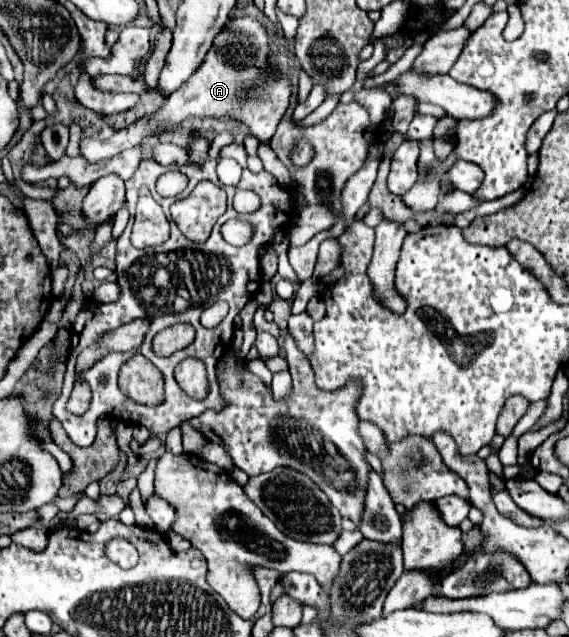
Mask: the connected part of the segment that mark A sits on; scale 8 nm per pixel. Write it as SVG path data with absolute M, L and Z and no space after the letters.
M238 17L226 23L226 29L214 39L214 45L210 53L206 55L206 61L200 65L200 69L182 85L182 89L174 91L164 105L152 113L144 115L142 119L136 119L128 127L116 131L110 139L98 141L82 137L80 151L82 157L88 161L100 161L114 157L122 153L124 149L140 145L146 137L162 135L168 129L178 127L188 117L222 117L230 115L240 121L244 121L252 135L258 137L262 143L270 141L270 137L276 131L276 125L282 119L282 113L288 107L290 99L290 79L286 75L274 75L270 73L266 65L268 57L268 39L266 29L252 17Z

